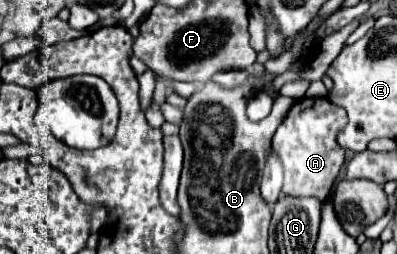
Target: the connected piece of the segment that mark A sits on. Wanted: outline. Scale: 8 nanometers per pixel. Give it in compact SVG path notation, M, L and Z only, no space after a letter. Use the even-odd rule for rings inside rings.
M300 98L288 110L286 118L278 126L272 148L278 154L284 168L282 194L290 198L318 198L324 202L334 186L334 180L344 164L344 148L338 146L336 134L348 122L346 110L330 102L328 98Z

